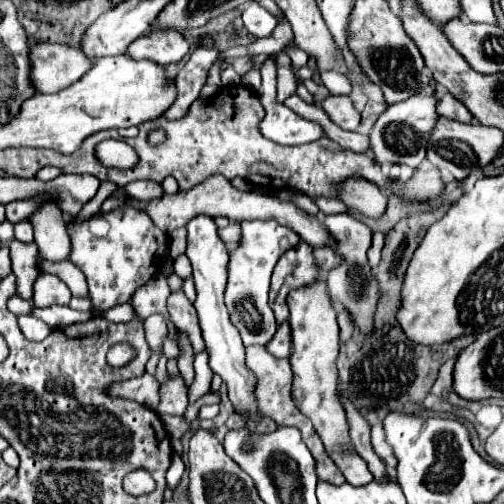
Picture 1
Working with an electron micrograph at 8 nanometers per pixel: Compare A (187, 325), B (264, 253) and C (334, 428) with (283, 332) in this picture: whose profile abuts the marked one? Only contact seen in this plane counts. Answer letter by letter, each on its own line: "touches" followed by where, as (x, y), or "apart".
A: apart
B: touches (274, 334)
C: touches (291, 338)

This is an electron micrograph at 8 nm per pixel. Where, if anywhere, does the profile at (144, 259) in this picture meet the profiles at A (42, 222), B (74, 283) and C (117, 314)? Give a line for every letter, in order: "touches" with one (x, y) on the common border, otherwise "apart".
A: touches (68, 236)
B: touches (83, 275)
C: touches (110, 308)

